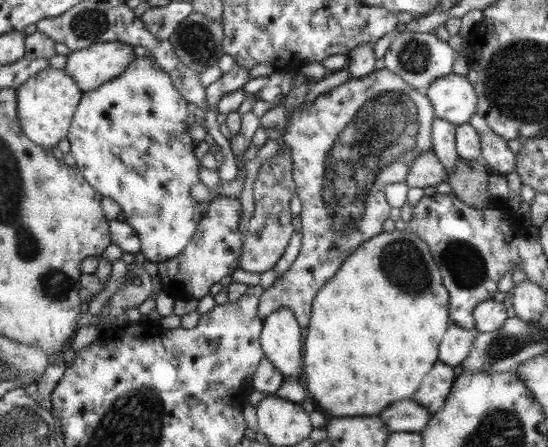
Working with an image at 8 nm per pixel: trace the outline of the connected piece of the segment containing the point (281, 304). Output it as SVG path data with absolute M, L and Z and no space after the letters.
M374 69L367 76L349 78L319 94L312 102L301 103L289 112L280 142L289 149L293 161L293 180L296 181L297 198L301 204L301 246L292 266L262 292L259 302L261 318L280 308L289 308L300 327L306 328L316 292L336 274L345 258L361 243L385 232L385 220L389 220L391 214L391 206L383 192L385 186L404 182L416 156L432 148L435 109L425 91L424 88L414 89L388 69Z

